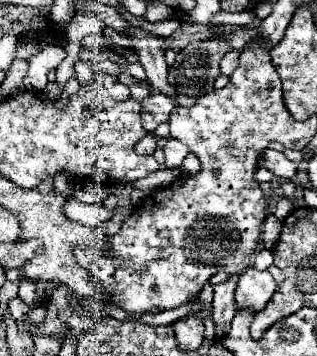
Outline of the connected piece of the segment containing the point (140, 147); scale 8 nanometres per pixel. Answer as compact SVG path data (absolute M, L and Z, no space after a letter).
M153 133L145 135L145 137L137 143L137 153L141 153L141 155L151 155L151 153L155 153L155 149L157 149L157 139L155 139Z

